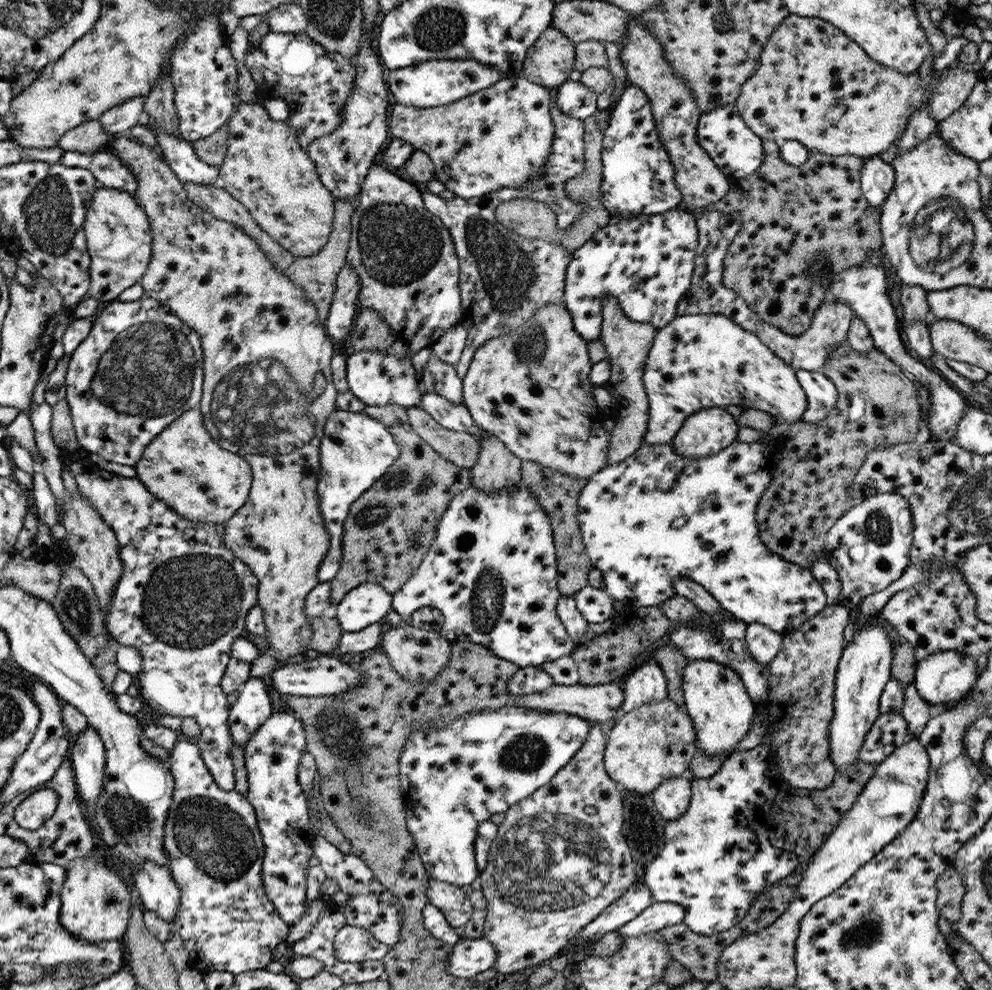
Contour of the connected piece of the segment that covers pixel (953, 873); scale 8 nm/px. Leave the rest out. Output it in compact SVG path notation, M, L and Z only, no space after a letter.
M950 867L936 879L935 886L939 913L951 924L956 925L961 917L961 902L966 888L963 879L954 867Z

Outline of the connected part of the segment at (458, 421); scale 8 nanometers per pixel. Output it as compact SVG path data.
M438 393L423 394L419 408L428 412L442 426L456 432L467 432L472 435L475 434L473 428L478 427L465 405L456 406Z

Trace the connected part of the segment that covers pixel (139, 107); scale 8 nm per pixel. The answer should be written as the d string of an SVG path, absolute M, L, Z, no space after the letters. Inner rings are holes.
M144 97L128 99L126 103L112 107L110 111L100 115L99 121L105 128L106 134L118 136L139 124L144 114L144 103Z

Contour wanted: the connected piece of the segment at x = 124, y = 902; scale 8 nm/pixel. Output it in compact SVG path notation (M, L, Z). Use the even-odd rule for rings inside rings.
M82 857L67 866L67 881L60 892L61 909L59 919L68 933L74 933L80 940L102 942L103 940L122 939L126 932L130 892L126 884L106 868L104 864Z

